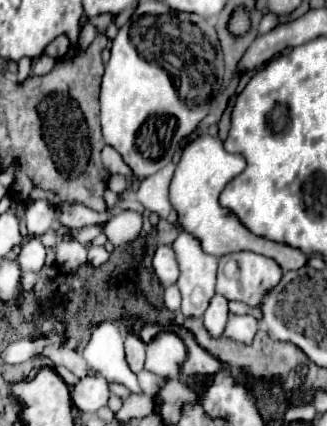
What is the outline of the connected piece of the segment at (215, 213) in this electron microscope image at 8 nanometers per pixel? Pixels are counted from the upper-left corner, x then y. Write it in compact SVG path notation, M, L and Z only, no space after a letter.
M205 134L199 140L191 142L183 152L181 162L177 164L175 176L171 182L171 204L179 214L181 228L187 230L189 234L195 234L201 240L203 250L217 258L221 258L223 254L251 250L251 252L275 258L275 262L279 262L283 270L297 270L305 266L307 256L301 250L255 236L239 222L235 214L231 214L231 210L219 204L221 190L227 186L229 180L239 176L243 170L245 170L245 158L241 154L229 154L227 150L223 150L223 142L219 138Z

